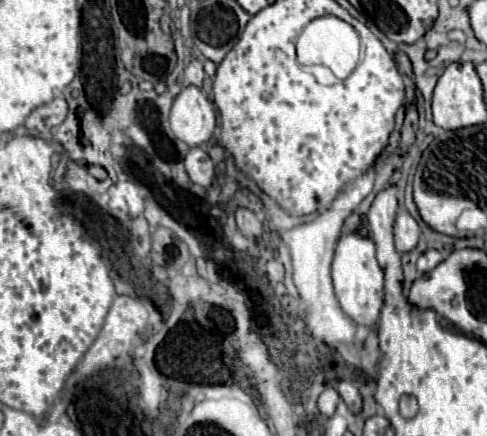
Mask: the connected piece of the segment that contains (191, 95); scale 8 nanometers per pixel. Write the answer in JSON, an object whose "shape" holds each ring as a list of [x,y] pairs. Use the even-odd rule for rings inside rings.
{"shape":[[[195,85],[181,89],[171,105],[169,119],[175,137],[185,141],[189,147],[199,147],[207,143],[217,123],[213,103]]]}

